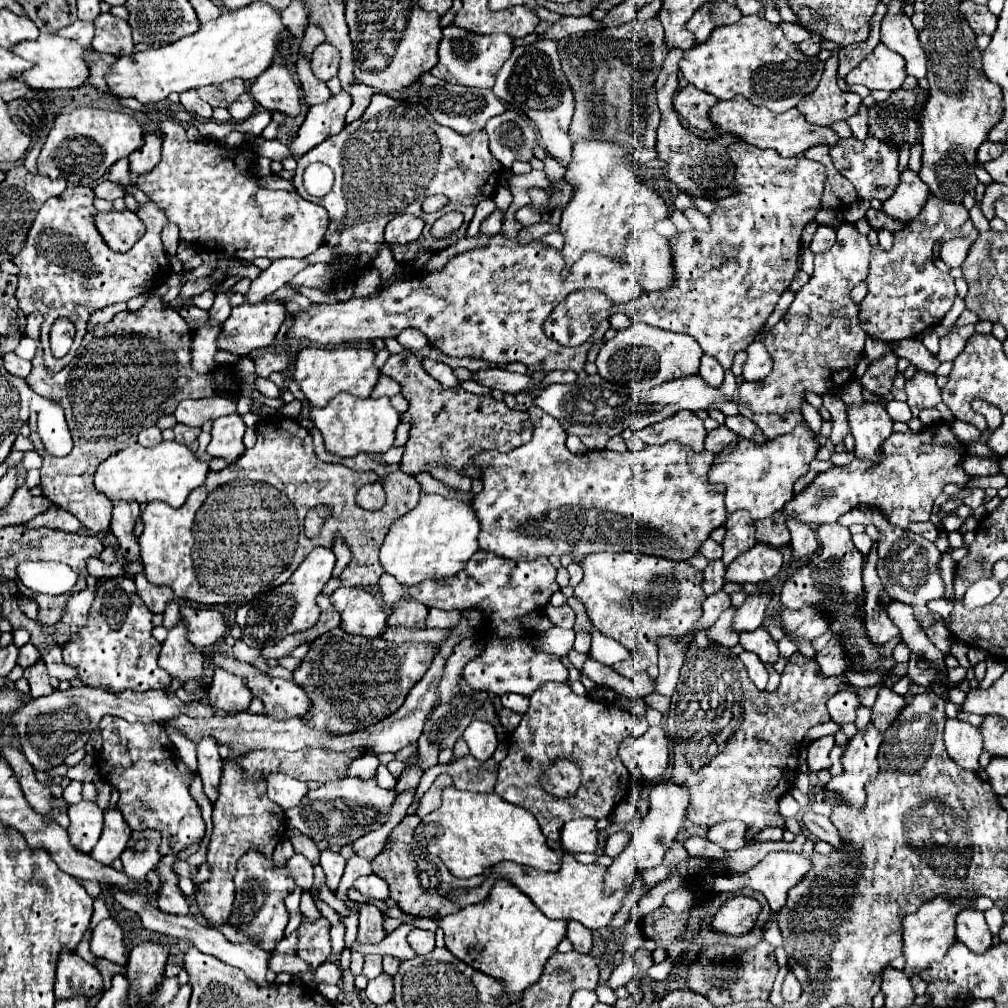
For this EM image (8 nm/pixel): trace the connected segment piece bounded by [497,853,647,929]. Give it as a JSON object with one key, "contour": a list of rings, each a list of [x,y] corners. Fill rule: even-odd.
{"contour":[[[563,853],[561,857],[561,869],[555,873],[545,873],[545,871],[537,871],[531,867],[523,867],[517,863],[499,863],[499,875],[507,877],[511,883],[515,883],[549,919],[575,919],[579,923],[583,923],[587,929],[601,929],[607,927],[611,923],[611,919],[615,917],[617,911],[621,911],[623,901],[627,899],[627,895],[631,891],[637,889],[637,899],[647,895],[645,889],[645,881],[643,875],[637,873],[635,881],[631,885],[625,885],[623,889],[617,889],[615,893],[607,895],[605,889],[605,875],[607,875],[607,867],[599,865],[599,863],[591,863],[591,865],[583,865],[575,859],[573,853]]]}

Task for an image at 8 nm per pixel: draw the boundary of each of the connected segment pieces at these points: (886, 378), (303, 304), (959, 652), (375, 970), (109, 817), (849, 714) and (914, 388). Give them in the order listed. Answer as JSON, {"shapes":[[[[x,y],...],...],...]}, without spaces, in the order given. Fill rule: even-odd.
{"shapes":[[[[891,351],[873,361],[861,377],[863,387],[873,395],[887,395],[891,391],[893,377],[897,375],[897,359],[899,357]]],[[[281,287],[281,289],[277,289],[277,291],[273,293],[273,299],[279,299],[279,297],[287,303],[287,311],[289,311],[289,313],[297,313],[297,311],[309,309],[309,305],[311,305],[311,301],[309,301],[305,295],[301,295],[299,291],[295,291],[295,289],[291,289],[291,287]]],[[[954,641],[951,646],[951,653],[957,658],[959,665],[964,668],[972,668],[973,666],[967,658],[968,646],[961,641]]],[[[365,955],[365,965],[363,965],[363,973],[359,977],[355,977],[355,987],[365,989],[367,983],[373,977],[379,977],[383,973],[381,969],[381,955]]],[[[111,809],[105,813],[105,827],[103,827],[101,839],[89,855],[103,865],[111,865],[125,851],[129,835],[131,835],[131,829],[123,821],[123,815],[117,809]]],[[[843,691],[837,693],[835,697],[831,697],[827,701],[827,709],[831,715],[831,721],[835,721],[837,725],[845,725],[845,723],[855,723],[855,709],[859,705],[859,699],[855,693]]],[[[917,371],[907,379],[905,393],[911,407],[935,407],[941,401],[941,389],[935,383],[935,375],[925,371]]]]}

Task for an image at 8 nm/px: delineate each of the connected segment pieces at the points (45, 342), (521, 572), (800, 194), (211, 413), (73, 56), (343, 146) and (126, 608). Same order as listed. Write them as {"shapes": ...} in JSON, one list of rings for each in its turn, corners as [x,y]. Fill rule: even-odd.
{"shapes":[[[[67,187],[59,197],[47,199],[27,231],[23,249],[11,255],[11,261],[19,267],[19,285],[15,293],[19,309],[23,313],[39,311],[45,315],[45,323],[41,327],[41,345],[45,367],[49,371],[61,371],[73,359],[85,335],[89,313],[129,301],[131,297],[143,293],[153,293],[163,283],[163,277],[171,275],[171,263],[161,241],[161,231],[169,223],[163,209],[159,209],[151,199],[139,205],[137,217],[145,219],[147,231],[133,245],[133,249],[127,253],[115,253],[107,247],[93,225],[91,217],[95,207],[91,191],[91,187]],[[59,317],[69,319],[77,327],[77,335],[71,351],[65,357],[55,359],[49,349],[49,331],[53,321]]],[[[477,551],[463,571],[443,581],[427,579],[408,588],[384,573],[378,584],[384,603],[390,609],[401,597],[409,594],[413,599],[423,601],[427,607],[445,611],[455,609],[461,613],[467,609],[477,609],[483,619],[491,623],[491,643],[485,643],[483,653],[469,661],[463,669],[463,679],[471,689],[483,689],[495,695],[519,693],[531,697],[533,691],[539,689],[539,685],[545,681],[567,681],[569,673],[561,663],[561,657],[537,649],[531,641],[531,635],[521,625],[521,617],[545,607],[551,595],[561,589],[555,581],[555,567],[547,557],[539,557],[535,561],[509,561],[487,551]]],[[[743,141],[727,147],[727,155],[731,157],[731,161],[735,161],[735,193],[717,203],[715,215],[711,215],[711,229],[679,233],[669,241],[675,257],[675,285],[671,285],[671,289],[641,293],[627,305],[613,303],[605,293],[597,293],[597,289],[579,289],[575,293],[569,293],[553,309],[551,317],[547,317],[547,337],[563,347],[575,347],[585,343],[593,335],[599,321],[609,319],[613,313],[625,313],[631,321],[695,337],[705,353],[719,359],[723,369],[731,369],[733,355],[755,341],[757,331],[765,325],[781,293],[789,289],[795,273],[799,271],[801,227],[815,217],[821,205],[825,167],[805,157],[785,159],[779,157],[779,153],[775,153],[773,149],[755,149],[753,145],[749,147]]],[[[215,395],[207,399],[187,399],[177,405],[173,415],[183,425],[201,427],[205,421],[215,421],[217,417],[233,413],[235,405],[237,405],[235,397],[229,397],[229,395]]],[[[41,33],[37,41],[23,41],[23,43],[15,45],[11,51],[23,59],[29,59],[35,63],[35,67],[31,71],[25,71],[21,77],[17,77],[17,79],[25,81],[27,85],[31,85],[33,89],[73,89],[73,87],[79,87],[89,81],[89,65],[85,63],[85,53],[89,53],[93,49],[85,47],[85,45],[77,45],[77,41],[65,39],[59,35]]],[[[375,93],[361,119],[345,125],[341,133],[325,139],[323,143],[307,151],[301,161],[297,161],[293,185],[303,199],[327,209],[329,229],[325,233],[325,243],[331,245],[335,253],[337,267],[331,263],[335,281],[345,283],[355,281],[359,275],[363,275],[377,251],[377,247],[371,245],[383,243],[385,225],[401,213],[421,217],[427,225],[417,241],[391,245],[391,251],[399,263],[411,261],[419,249],[441,251],[453,245],[457,239],[465,237],[477,203],[493,197],[499,185],[501,171],[503,165],[499,165],[499,161],[495,161],[493,165],[485,131],[459,135],[453,129],[439,125],[419,103],[397,101],[383,93]],[[317,161],[329,165],[335,171],[335,185],[331,193],[321,199],[309,195],[303,187],[303,171],[307,169],[307,165]],[[439,193],[449,199],[441,213],[461,211],[465,215],[465,227],[445,239],[431,237],[431,225],[435,217],[439,217],[439,213],[425,215],[419,207],[427,195]]],[[[125,577],[125,589],[121,585],[121,579],[109,579],[99,585],[95,601],[91,605],[91,613],[87,617],[87,625],[79,627],[79,631],[73,633],[73,639],[63,647],[63,663],[71,665],[83,683],[99,689],[109,689],[109,693],[119,693],[127,689],[169,689],[171,675],[157,665],[161,643],[151,635],[153,613],[141,603],[141,597],[135,589],[135,581],[131,577]]]]}

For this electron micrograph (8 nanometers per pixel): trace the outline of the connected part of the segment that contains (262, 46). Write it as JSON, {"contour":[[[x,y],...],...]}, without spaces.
{"contour":[[[253,1],[243,9],[211,19],[209,23],[201,25],[197,33],[181,37],[167,47],[147,49],[135,53],[133,57],[119,57],[105,79],[113,95],[135,97],[143,105],[155,105],[171,91],[181,93],[235,77],[257,79],[263,71],[267,71],[275,53],[279,51],[283,31],[285,25],[281,21],[281,13],[263,1]]]}

